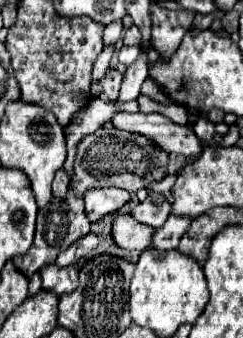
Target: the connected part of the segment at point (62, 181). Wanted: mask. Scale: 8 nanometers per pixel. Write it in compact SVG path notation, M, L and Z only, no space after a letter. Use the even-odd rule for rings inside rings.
M62 169L56 171L56 177L54 177L54 183L52 183L52 191L54 195L64 195L66 193L66 187L68 187L68 181L70 181L70 175Z

